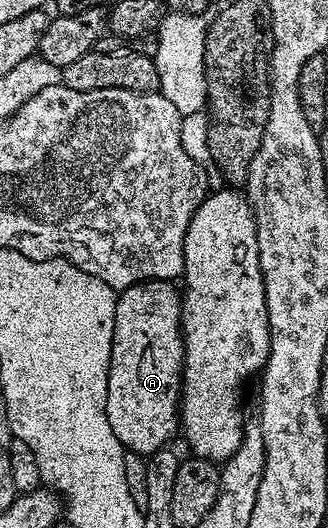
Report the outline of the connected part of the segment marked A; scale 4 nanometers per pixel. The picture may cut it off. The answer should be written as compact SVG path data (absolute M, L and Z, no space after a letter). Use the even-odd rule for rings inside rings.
M147 279L144 283L134 283L131 287L118 292L115 300L115 324L113 325L113 341L111 342L111 364L109 365L109 381L107 382L107 400L105 401L105 413L109 417L109 429L121 441L121 445L128 452L135 452L144 457L150 457L155 451L162 451L167 443L180 430L179 400L181 398L181 376L183 373L183 304L181 291L174 282L166 279Z

